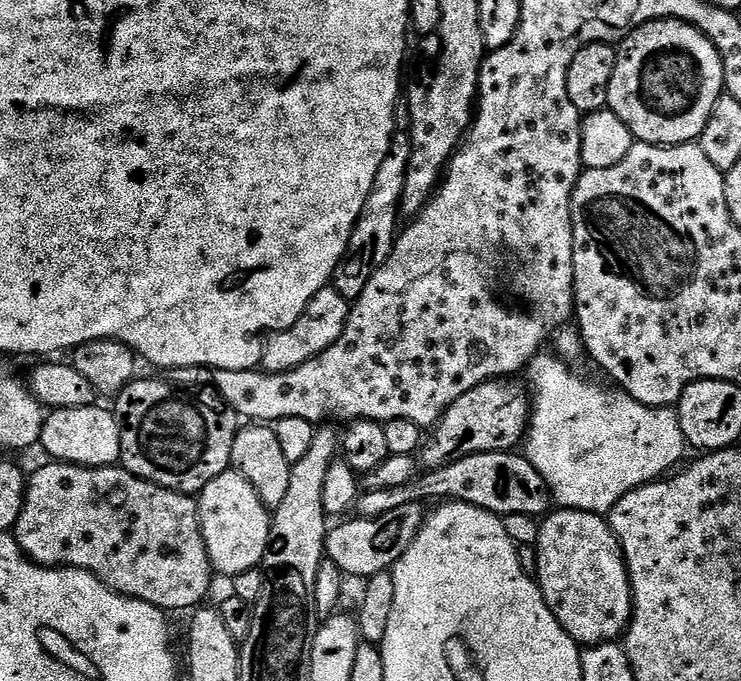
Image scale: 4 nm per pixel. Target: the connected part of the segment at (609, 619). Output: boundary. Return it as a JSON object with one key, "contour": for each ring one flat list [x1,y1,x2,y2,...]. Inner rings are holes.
{"contour":[[571,506,572,508,564,508,561,512,552,510,543,517,540,525,540,540,534,546,536,552,536,568,540,571,538,575,538,583,546,602,550,606,550,610,558,618,558,622,572,635,572,639,581,646,591,646,593,644,606,644,616,642,623,637,628,630,628,623,632,620,632,580,628,576,628,564,624,561,624,550,620,546,620,539,616,536,616,531,613,530,611,523,601,513,584,512,579,506]]}

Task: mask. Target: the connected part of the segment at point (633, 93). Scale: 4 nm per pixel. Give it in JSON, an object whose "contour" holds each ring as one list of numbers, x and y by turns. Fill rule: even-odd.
{"contour":[[652,20,649,24,633,28,619,41,607,107,618,114,626,126,630,126,633,137,639,143,690,144,699,141,714,110,714,102,718,102,724,91,724,62,704,33,684,20]]}

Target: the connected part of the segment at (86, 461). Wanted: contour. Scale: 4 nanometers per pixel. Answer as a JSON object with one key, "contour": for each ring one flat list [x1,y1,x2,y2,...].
{"contour":[[99,403,77,408,54,408,44,417,39,447,49,452,51,459,66,464,81,464,83,468,110,468,120,458,120,422,111,407,100,408]]}

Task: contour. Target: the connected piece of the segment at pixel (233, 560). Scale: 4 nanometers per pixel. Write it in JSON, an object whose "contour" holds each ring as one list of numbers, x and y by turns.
{"contour":[[235,470,218,474,198,493,200,525,210,554,213,569,227,578,234,578,251,568,263,565,270,542,272,512,264,504,255,486]]}

